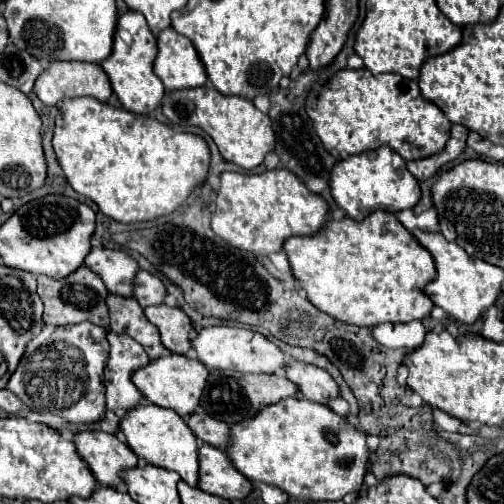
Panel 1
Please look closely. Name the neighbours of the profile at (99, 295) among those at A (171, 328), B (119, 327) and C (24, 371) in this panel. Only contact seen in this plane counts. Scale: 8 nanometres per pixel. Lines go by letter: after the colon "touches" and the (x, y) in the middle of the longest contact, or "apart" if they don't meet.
A: apart
B: touches (108, 309)
C: touches (78, 322)

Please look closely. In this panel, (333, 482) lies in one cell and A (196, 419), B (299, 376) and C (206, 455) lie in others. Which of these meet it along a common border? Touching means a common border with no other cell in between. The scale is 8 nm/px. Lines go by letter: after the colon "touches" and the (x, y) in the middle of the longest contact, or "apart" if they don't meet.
A: touches (230, 437)
B: touches (313, 400)
C: touches (236, 467)

